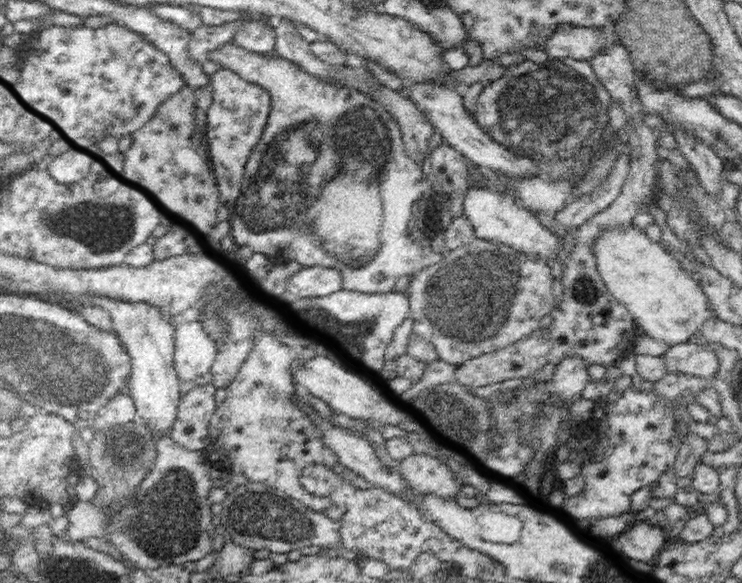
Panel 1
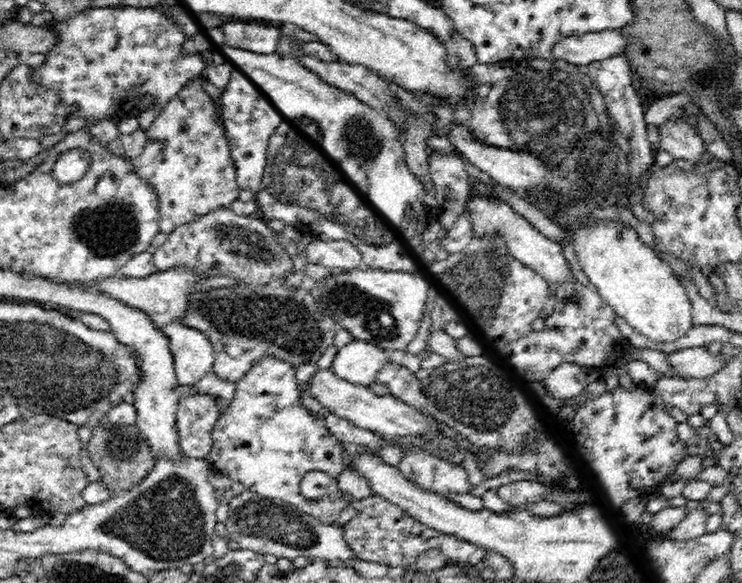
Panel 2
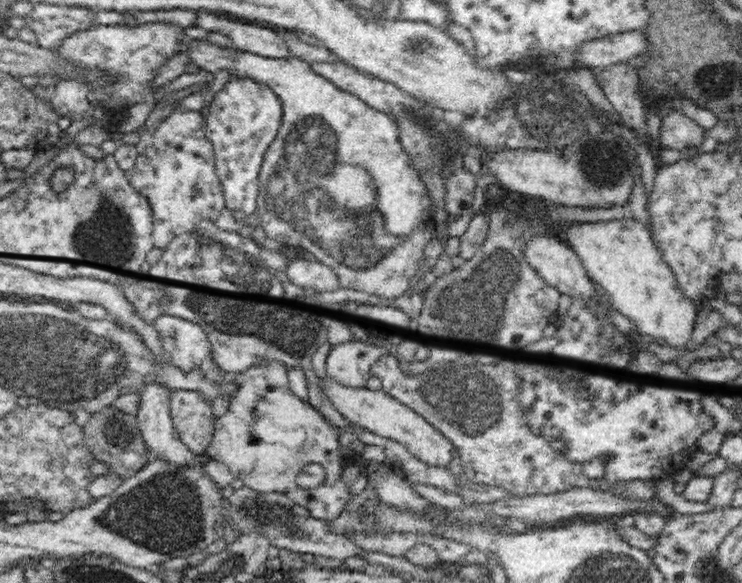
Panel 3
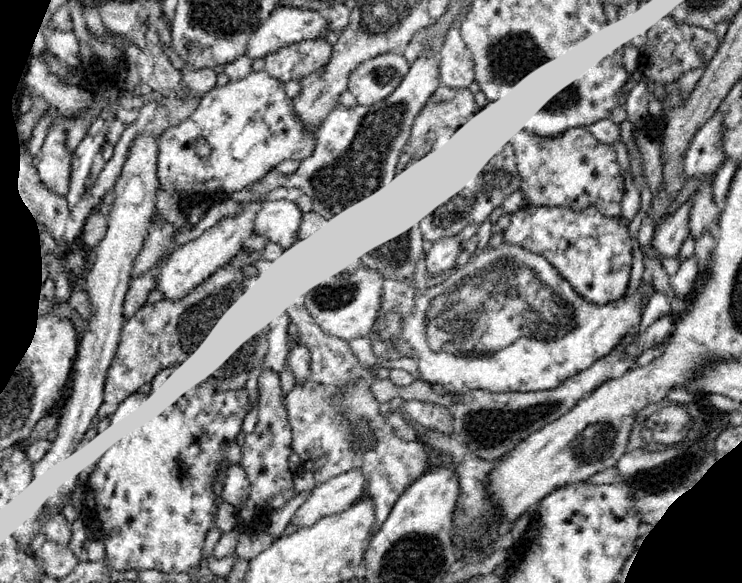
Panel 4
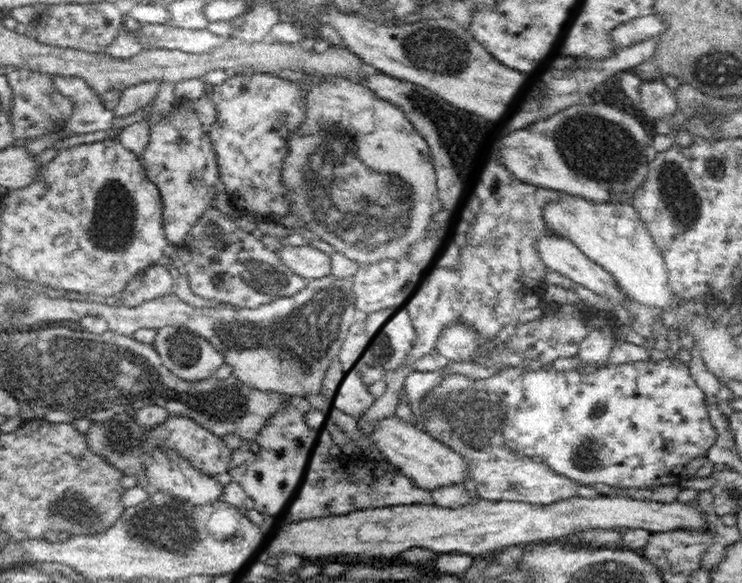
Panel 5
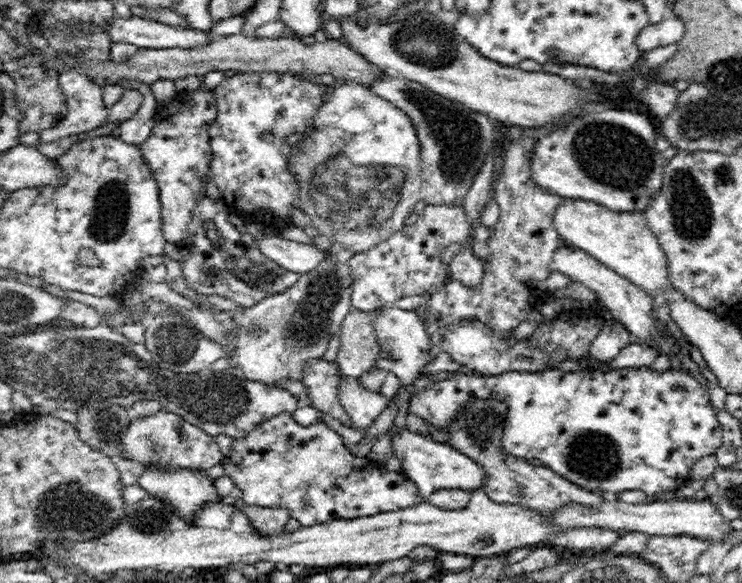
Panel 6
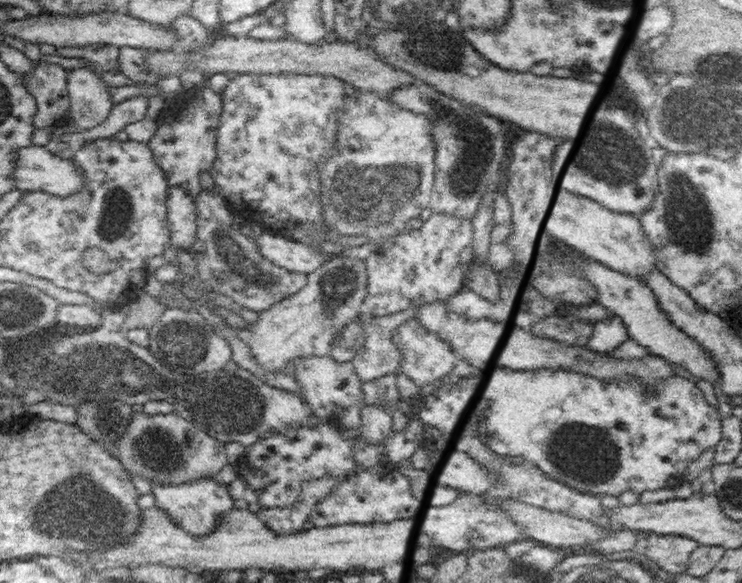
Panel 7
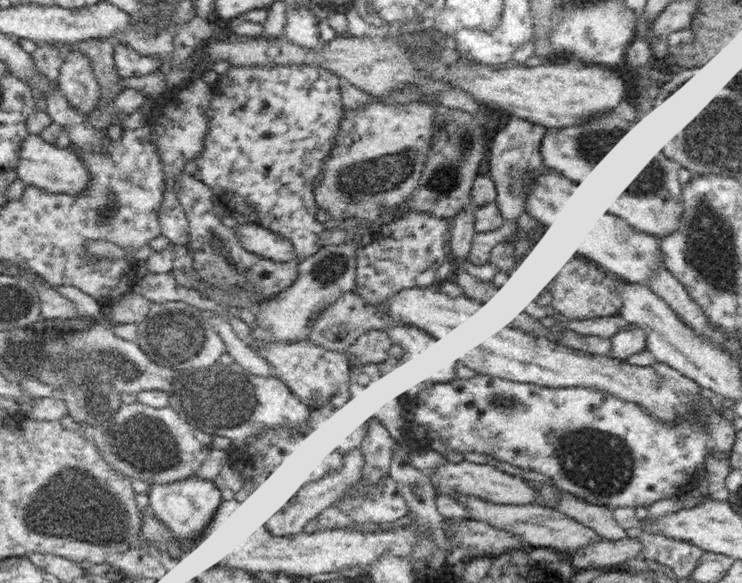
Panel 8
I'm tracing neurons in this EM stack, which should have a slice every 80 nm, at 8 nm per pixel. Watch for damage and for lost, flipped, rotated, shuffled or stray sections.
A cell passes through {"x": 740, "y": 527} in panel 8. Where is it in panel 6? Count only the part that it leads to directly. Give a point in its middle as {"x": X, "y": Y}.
{"x": 702, "y": 519}

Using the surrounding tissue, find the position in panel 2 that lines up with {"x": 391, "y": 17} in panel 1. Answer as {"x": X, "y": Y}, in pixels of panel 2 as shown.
{"x": 387, "y": 18}

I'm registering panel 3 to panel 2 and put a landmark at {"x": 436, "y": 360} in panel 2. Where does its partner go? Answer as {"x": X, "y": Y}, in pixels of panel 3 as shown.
{"x": 421, "y": 355}

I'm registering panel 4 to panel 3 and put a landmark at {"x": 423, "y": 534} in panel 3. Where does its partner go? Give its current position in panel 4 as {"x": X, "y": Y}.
{"x": 110, "y": 235}

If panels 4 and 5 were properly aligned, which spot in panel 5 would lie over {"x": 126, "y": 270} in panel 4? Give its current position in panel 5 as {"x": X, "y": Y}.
{"x": 444, "y": 516}

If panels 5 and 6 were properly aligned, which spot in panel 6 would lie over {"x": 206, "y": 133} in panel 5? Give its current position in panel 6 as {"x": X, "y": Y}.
{"x": 202, "y": 131}

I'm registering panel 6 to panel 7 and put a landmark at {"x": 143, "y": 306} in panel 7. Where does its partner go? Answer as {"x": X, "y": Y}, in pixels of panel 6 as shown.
{"x": 138, "y": 304}

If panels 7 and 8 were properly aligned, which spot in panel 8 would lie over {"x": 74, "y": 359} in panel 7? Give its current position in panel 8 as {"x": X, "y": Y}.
{"x": 64, "y": 352}

